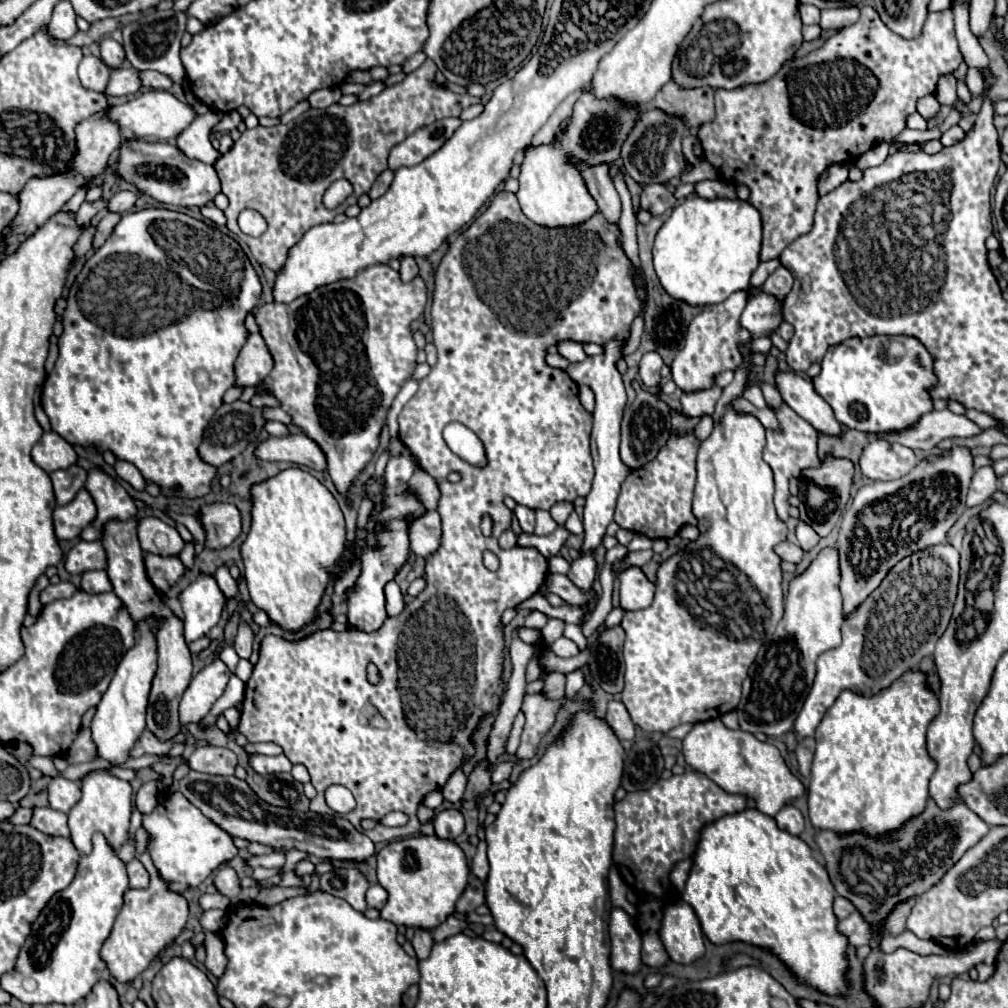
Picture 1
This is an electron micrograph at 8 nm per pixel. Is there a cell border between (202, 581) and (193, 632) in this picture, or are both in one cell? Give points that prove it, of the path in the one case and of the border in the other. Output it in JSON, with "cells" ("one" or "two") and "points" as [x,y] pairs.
{"cells":"one","points":[[193,610]]}

